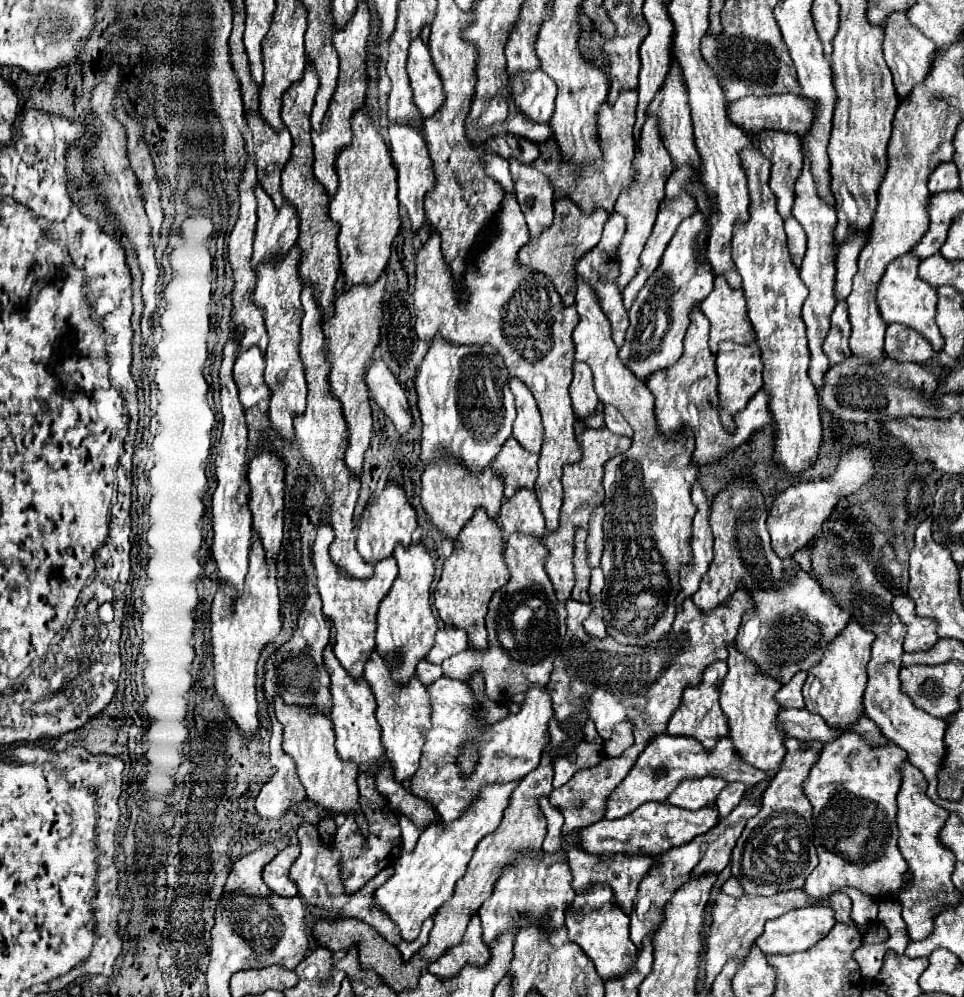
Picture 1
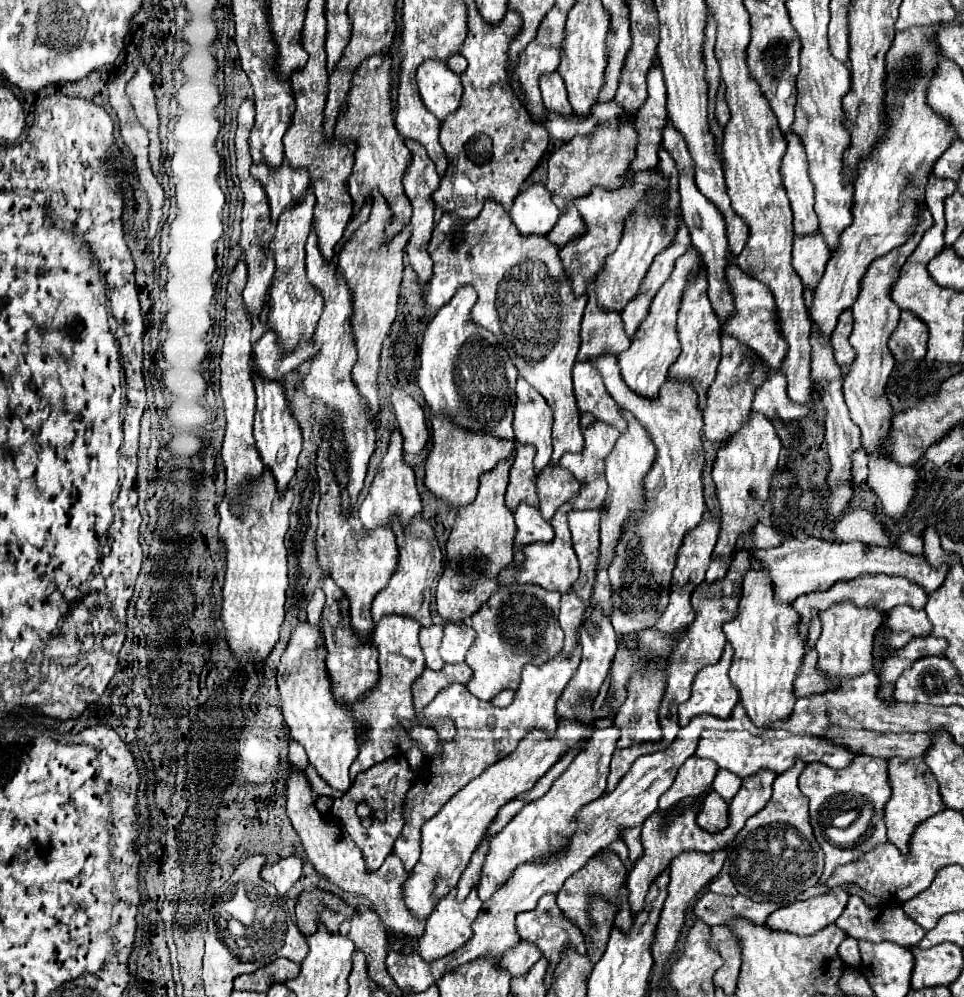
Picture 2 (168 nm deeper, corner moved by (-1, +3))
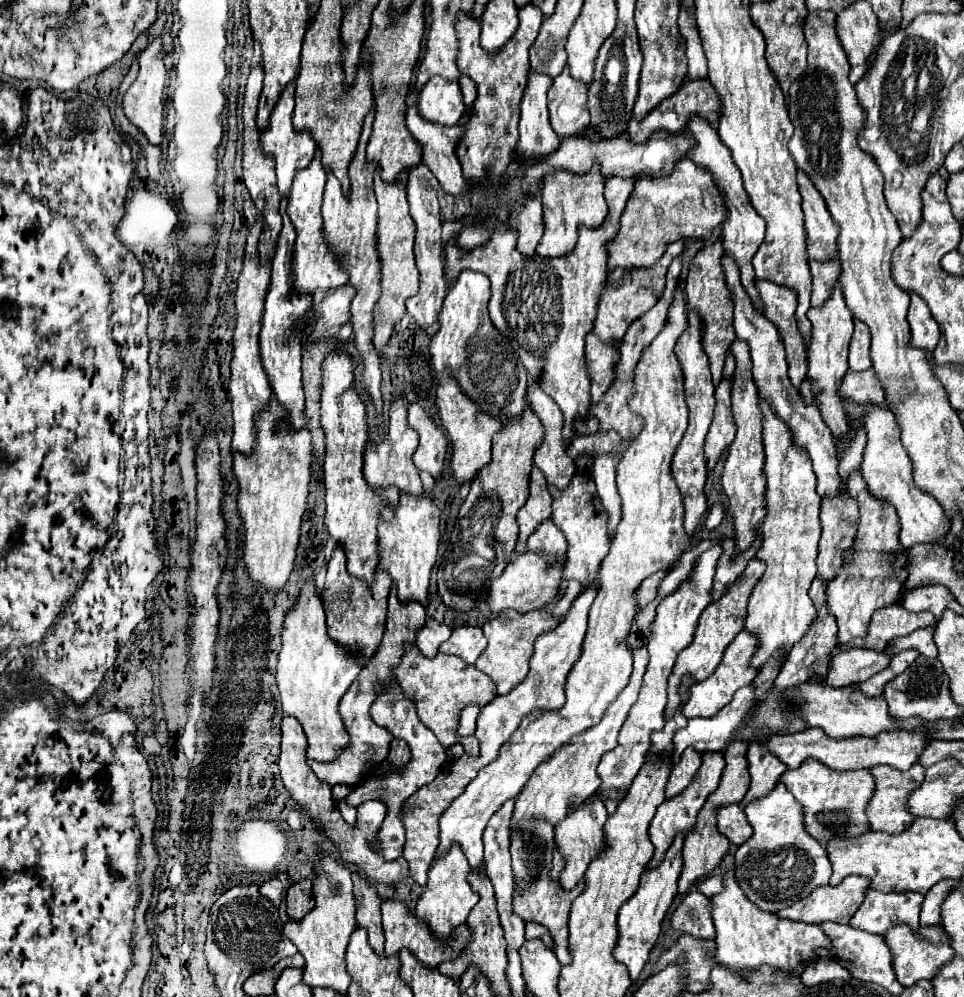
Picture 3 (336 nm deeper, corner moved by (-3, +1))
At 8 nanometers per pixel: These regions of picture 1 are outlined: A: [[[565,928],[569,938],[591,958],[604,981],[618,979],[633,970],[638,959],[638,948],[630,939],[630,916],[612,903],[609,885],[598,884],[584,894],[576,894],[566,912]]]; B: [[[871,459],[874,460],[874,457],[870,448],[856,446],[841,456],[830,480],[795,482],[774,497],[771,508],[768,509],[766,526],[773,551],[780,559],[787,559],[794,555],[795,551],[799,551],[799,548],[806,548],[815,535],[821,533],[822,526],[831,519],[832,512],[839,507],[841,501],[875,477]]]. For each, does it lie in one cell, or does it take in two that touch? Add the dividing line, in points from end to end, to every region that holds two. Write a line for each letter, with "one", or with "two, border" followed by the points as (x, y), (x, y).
A: one
B: one

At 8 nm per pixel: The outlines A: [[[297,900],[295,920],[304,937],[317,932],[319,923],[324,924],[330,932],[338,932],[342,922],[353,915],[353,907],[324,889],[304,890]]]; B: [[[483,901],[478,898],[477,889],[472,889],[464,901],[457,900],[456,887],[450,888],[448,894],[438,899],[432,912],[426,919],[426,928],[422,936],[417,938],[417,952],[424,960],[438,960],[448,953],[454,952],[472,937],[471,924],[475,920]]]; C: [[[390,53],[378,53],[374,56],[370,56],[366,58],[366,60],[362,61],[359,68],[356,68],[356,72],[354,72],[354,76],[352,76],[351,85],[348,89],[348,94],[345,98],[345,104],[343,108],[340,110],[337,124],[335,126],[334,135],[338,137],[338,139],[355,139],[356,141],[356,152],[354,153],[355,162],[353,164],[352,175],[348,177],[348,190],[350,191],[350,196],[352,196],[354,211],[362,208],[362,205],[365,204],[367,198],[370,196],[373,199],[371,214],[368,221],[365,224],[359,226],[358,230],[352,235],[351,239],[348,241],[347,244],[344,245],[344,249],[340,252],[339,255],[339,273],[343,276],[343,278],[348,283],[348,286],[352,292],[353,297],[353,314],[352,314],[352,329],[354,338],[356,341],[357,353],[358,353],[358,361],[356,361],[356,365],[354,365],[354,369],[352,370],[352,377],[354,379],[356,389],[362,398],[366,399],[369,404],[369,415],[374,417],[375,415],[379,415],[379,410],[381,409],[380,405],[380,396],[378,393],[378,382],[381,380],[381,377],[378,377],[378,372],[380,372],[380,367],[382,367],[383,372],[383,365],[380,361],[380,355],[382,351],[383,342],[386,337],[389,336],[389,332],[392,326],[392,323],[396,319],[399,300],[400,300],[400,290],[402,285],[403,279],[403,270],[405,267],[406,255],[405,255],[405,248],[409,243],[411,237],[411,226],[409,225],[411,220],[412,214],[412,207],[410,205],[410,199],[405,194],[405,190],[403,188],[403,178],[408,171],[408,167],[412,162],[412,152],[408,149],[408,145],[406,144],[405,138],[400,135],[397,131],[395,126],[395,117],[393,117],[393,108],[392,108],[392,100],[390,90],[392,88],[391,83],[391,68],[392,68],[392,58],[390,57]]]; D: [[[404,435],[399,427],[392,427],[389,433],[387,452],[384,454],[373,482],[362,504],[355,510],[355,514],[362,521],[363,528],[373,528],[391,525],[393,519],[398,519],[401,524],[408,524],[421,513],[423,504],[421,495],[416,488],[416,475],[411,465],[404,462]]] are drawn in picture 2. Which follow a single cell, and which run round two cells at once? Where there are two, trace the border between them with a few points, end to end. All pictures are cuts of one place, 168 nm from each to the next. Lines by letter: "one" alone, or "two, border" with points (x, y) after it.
A: one
B: one
C: two, border (371, 196), (377, 189), (391, 209), (392, 218), (384, 230), (388, 236), (408, 225)
D: one

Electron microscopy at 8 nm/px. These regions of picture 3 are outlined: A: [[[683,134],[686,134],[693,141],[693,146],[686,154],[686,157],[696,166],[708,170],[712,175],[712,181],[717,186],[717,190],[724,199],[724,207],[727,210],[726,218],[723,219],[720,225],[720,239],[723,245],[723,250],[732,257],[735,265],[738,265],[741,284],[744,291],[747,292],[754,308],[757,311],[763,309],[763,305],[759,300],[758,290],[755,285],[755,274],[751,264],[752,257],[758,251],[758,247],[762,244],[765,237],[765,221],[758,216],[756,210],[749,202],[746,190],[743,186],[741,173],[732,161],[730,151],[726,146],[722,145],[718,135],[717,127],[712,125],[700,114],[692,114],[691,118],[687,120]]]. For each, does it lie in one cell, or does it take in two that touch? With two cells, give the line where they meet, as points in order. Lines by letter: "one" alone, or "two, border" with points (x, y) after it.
A: one

